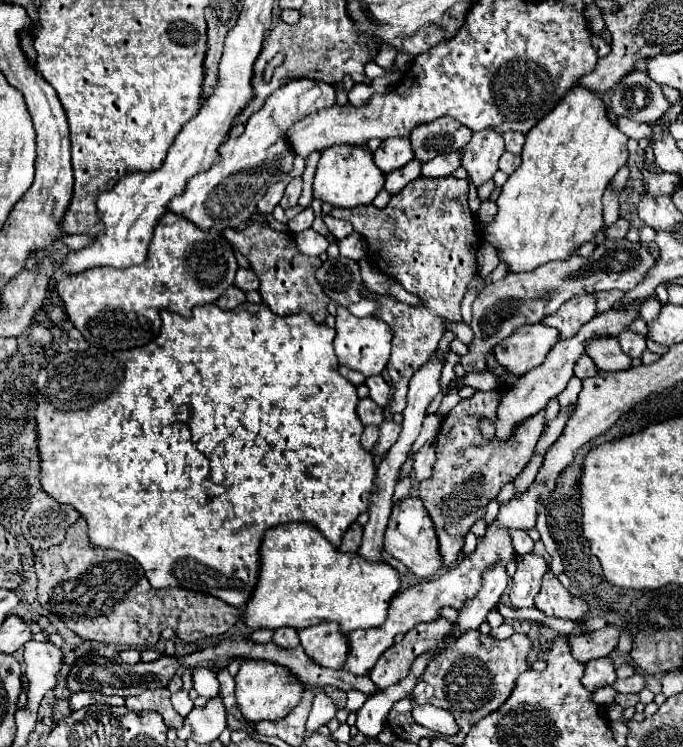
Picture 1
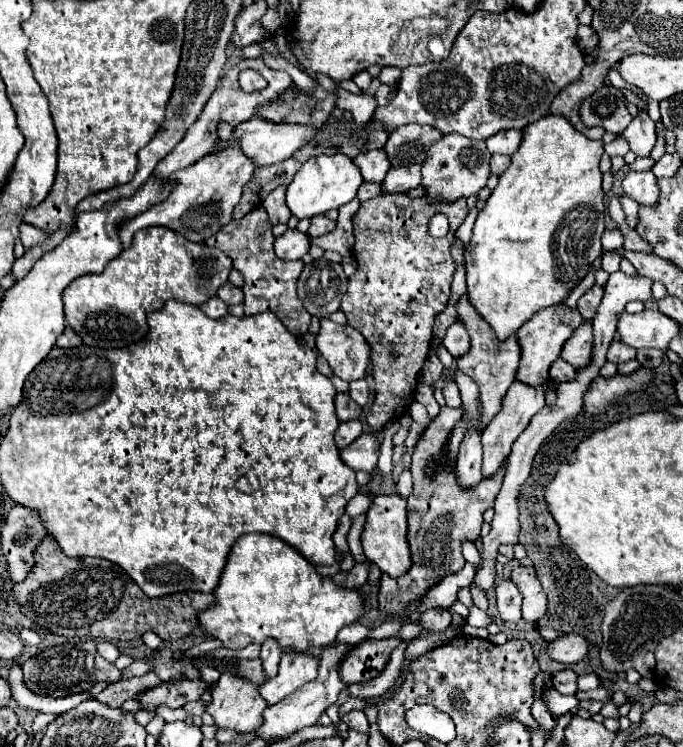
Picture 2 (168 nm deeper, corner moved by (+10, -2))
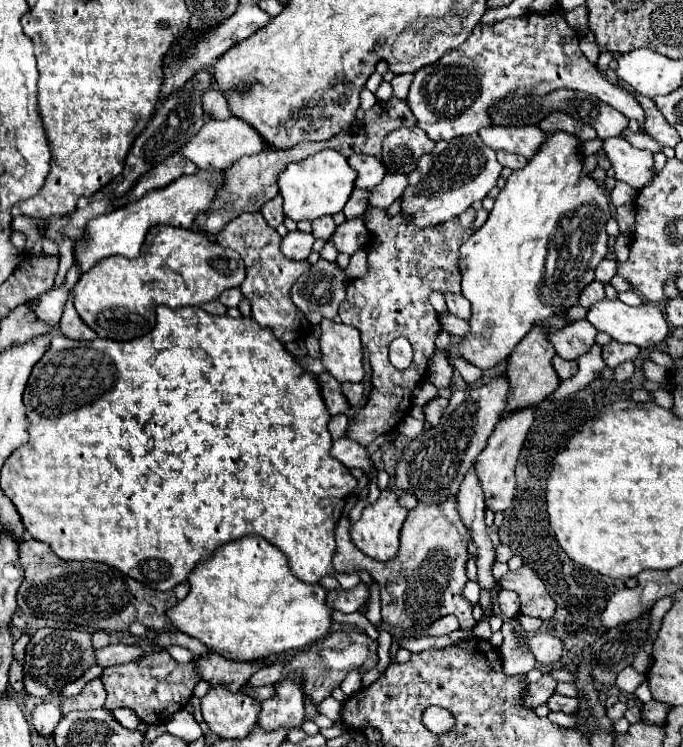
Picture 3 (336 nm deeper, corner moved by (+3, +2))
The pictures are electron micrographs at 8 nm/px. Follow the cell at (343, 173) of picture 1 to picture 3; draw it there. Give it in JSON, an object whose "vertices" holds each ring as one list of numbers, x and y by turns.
{"vertices":[[332,149,320,151,300,163,290,163,278,173,278,189,284,199,282,211,294,221,314,221,324,215,334,215,346,205,354,189,354,179,356,171,348,165,346,157]]}

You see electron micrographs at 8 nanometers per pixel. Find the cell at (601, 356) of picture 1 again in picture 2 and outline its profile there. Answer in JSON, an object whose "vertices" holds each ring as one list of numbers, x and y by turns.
{"vertices":[[585,321,581,327,575,329,575,333,563,345,561,357,577,369,587,367,591,363,591,359,593,359,593,329,591,329,591,323]]}

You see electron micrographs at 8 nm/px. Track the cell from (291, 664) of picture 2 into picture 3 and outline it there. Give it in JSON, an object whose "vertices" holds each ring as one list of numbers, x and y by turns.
{"vertices":[[284,681,284,685,274,685,276,695,262,703,256,725,264,731,276,731,282,727,302,727,304,715,304,695,296,681]]}

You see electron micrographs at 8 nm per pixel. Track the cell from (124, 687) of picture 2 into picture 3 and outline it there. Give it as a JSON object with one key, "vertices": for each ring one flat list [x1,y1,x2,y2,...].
{"vertices":[[92,679,86,683,86,687,70,699,60,701,62,717,70,711,88,711,88,709,100,709,104,705,104,685,100,685,100,679]]}

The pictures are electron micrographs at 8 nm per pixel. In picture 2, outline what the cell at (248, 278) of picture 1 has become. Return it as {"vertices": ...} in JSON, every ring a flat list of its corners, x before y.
{"vertices":[[225,283,219,291,217,291,219,297,223,297,223,301,227,305,237,305,237,303,243,303,243,289,241,287,235,287,233,283]]}

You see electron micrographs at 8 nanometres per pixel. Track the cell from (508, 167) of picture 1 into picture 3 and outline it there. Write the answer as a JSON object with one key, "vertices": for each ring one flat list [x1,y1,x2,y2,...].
{"vertices":[[498,151,498,161,504,165,504,167,510,167,510,169,522,169,528,159,524,155,518,155,518,153,508,153,508,151]]}

